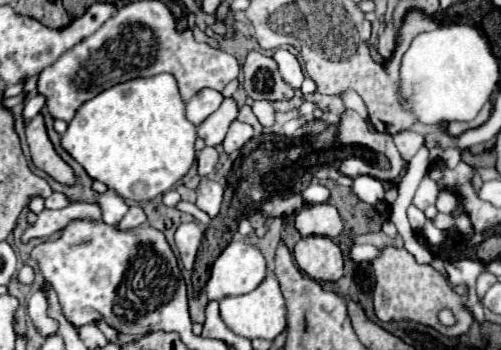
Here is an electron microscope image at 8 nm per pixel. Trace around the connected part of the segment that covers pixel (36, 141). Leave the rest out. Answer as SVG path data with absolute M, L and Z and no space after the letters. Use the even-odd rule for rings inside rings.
M42 115L34 117L34 121L28 123L26 141L28 141L28 147L30 147L32 163L36 167L46 171L54 181L58 181L62 185L76 185L76 175L74 175L72 167L58 157L58 153L54 151L50 139L46 135Z

